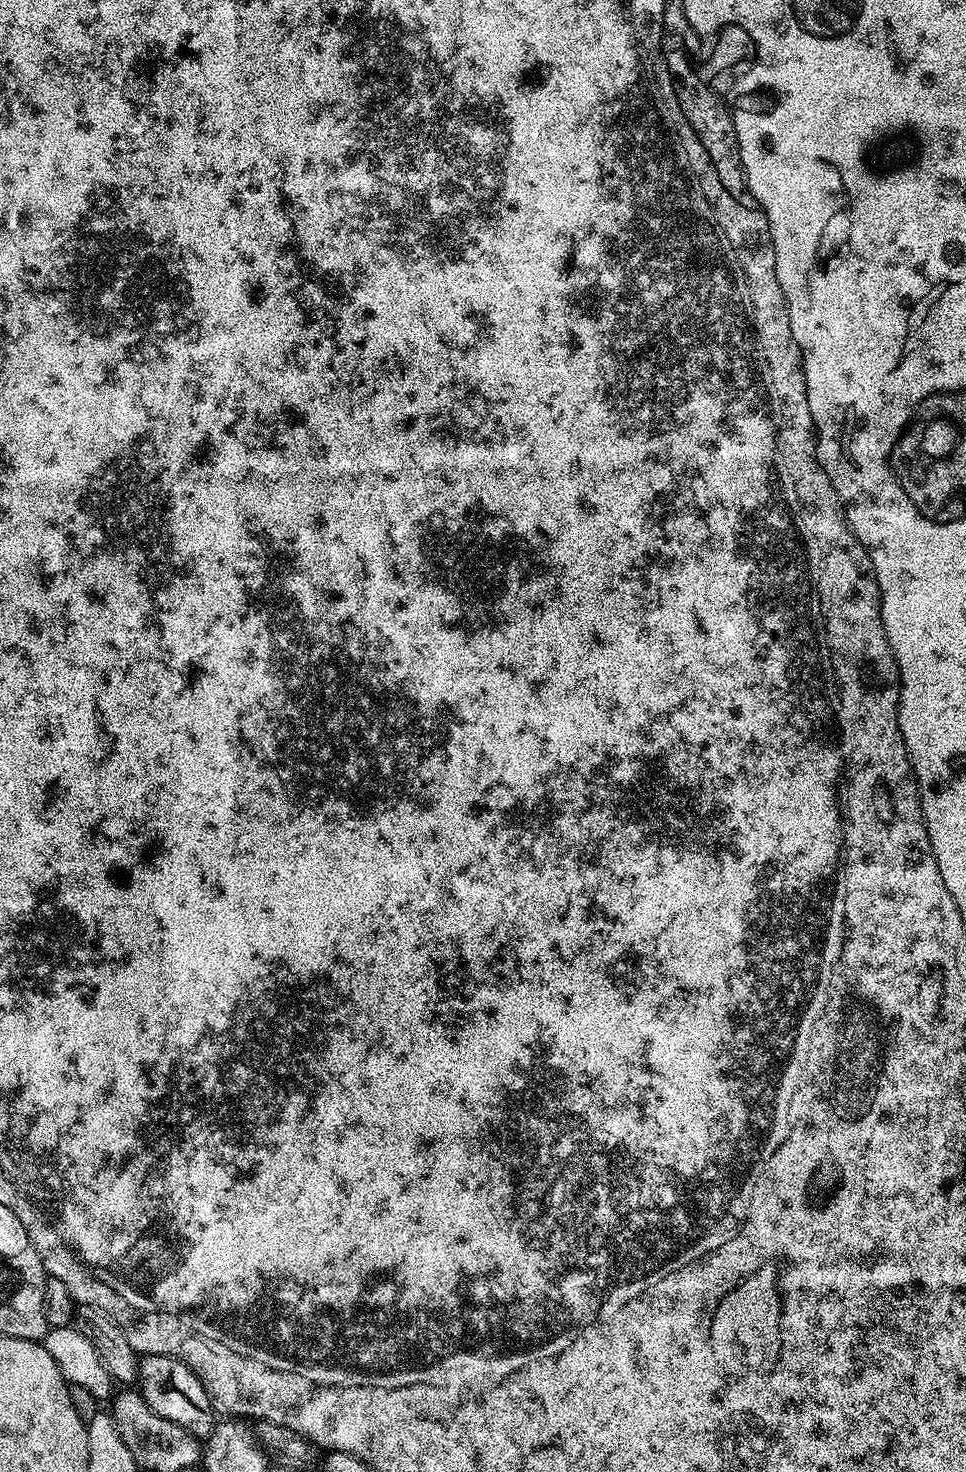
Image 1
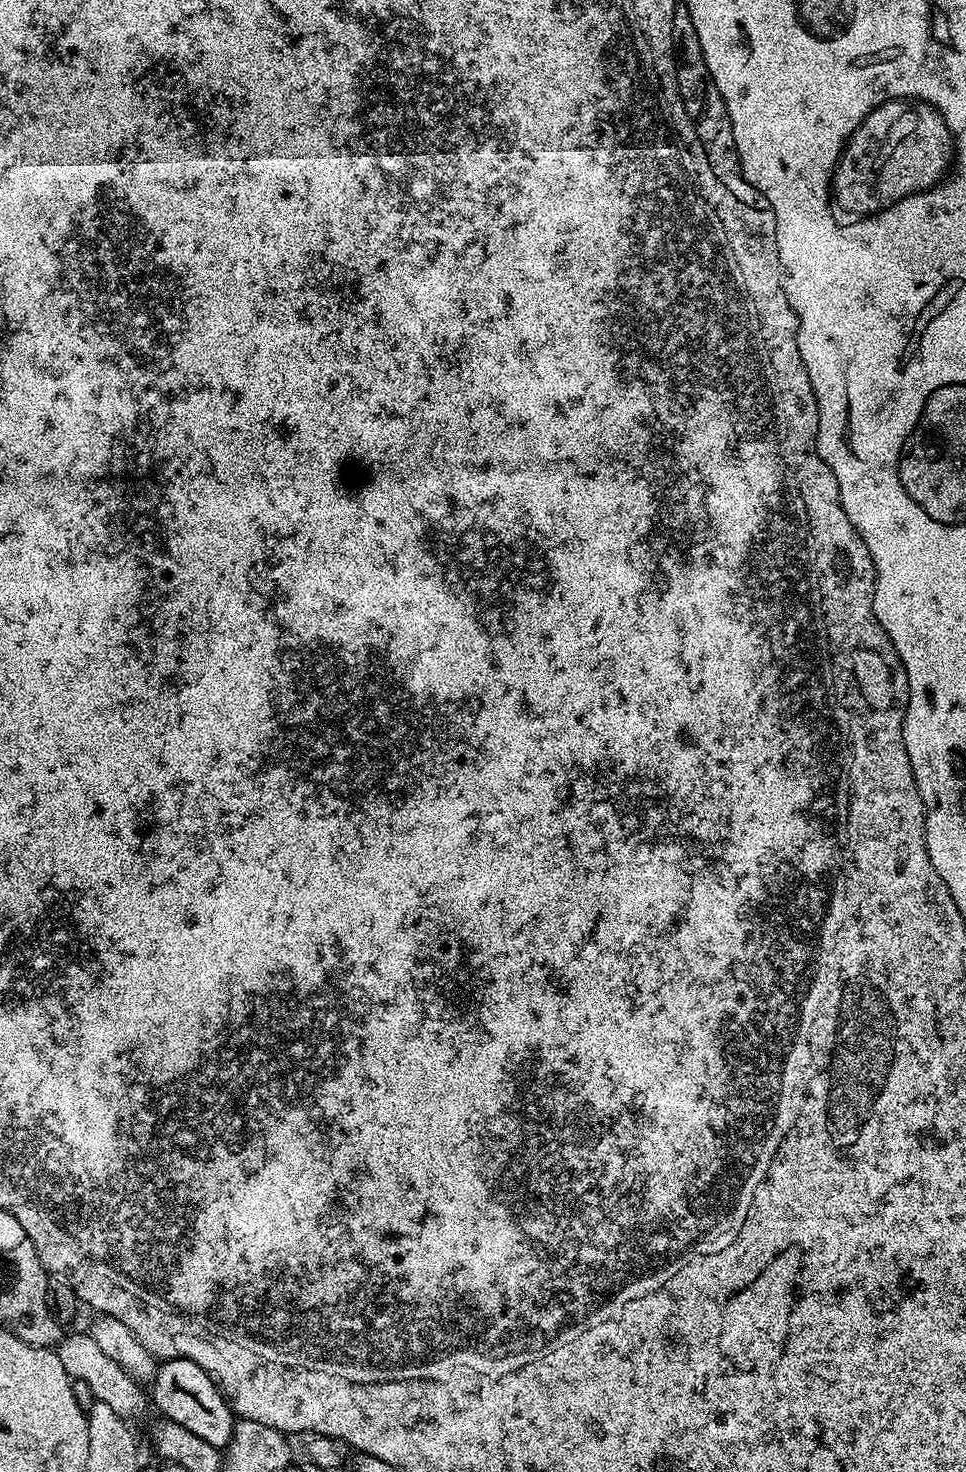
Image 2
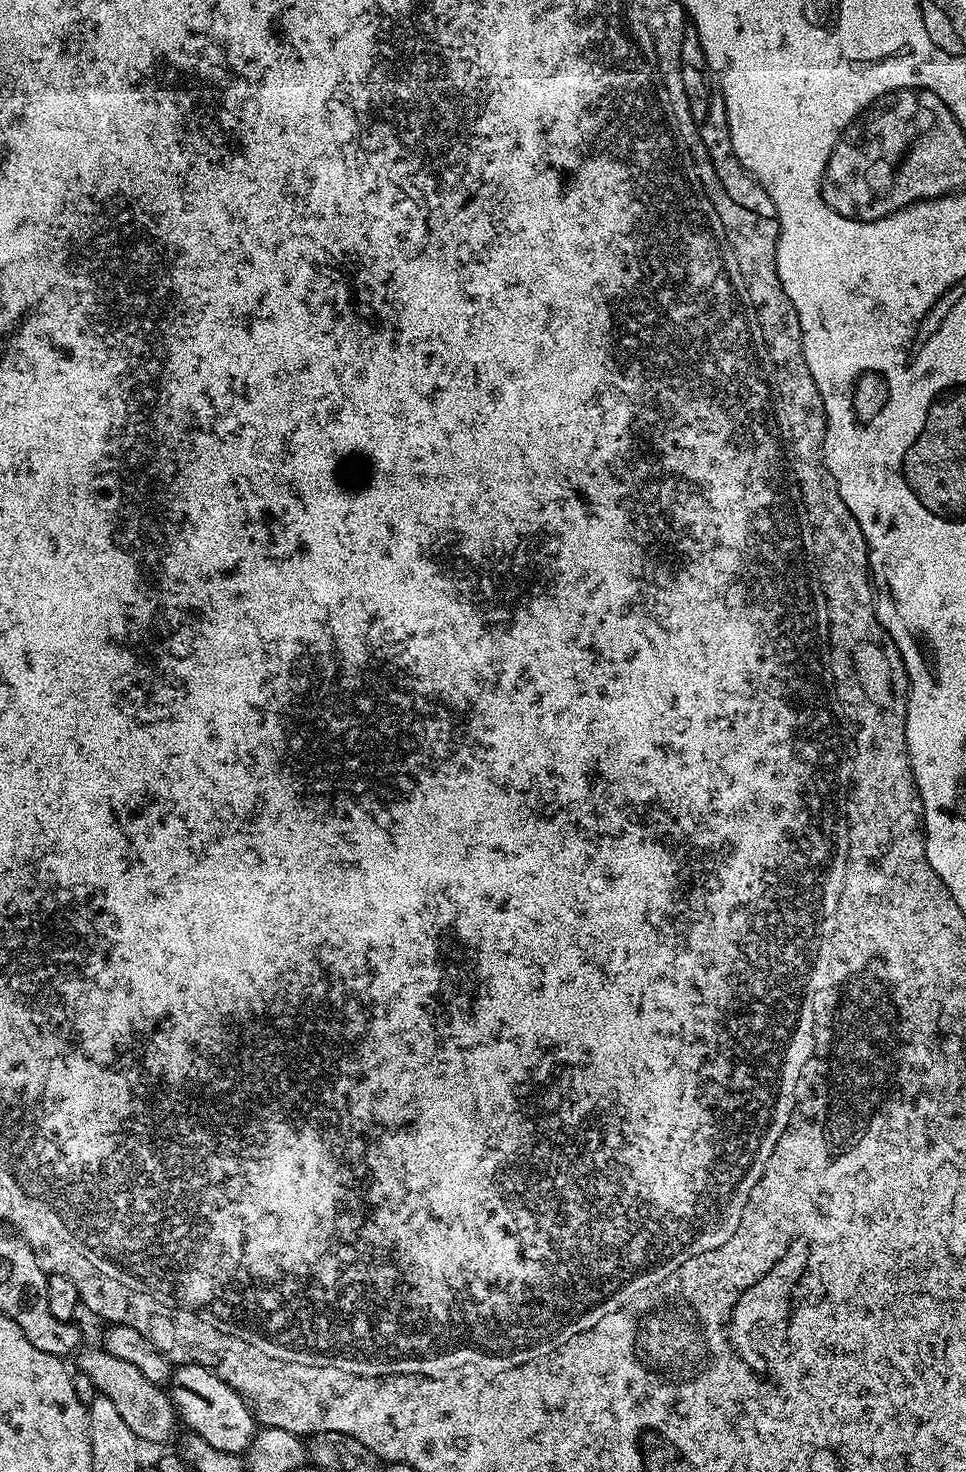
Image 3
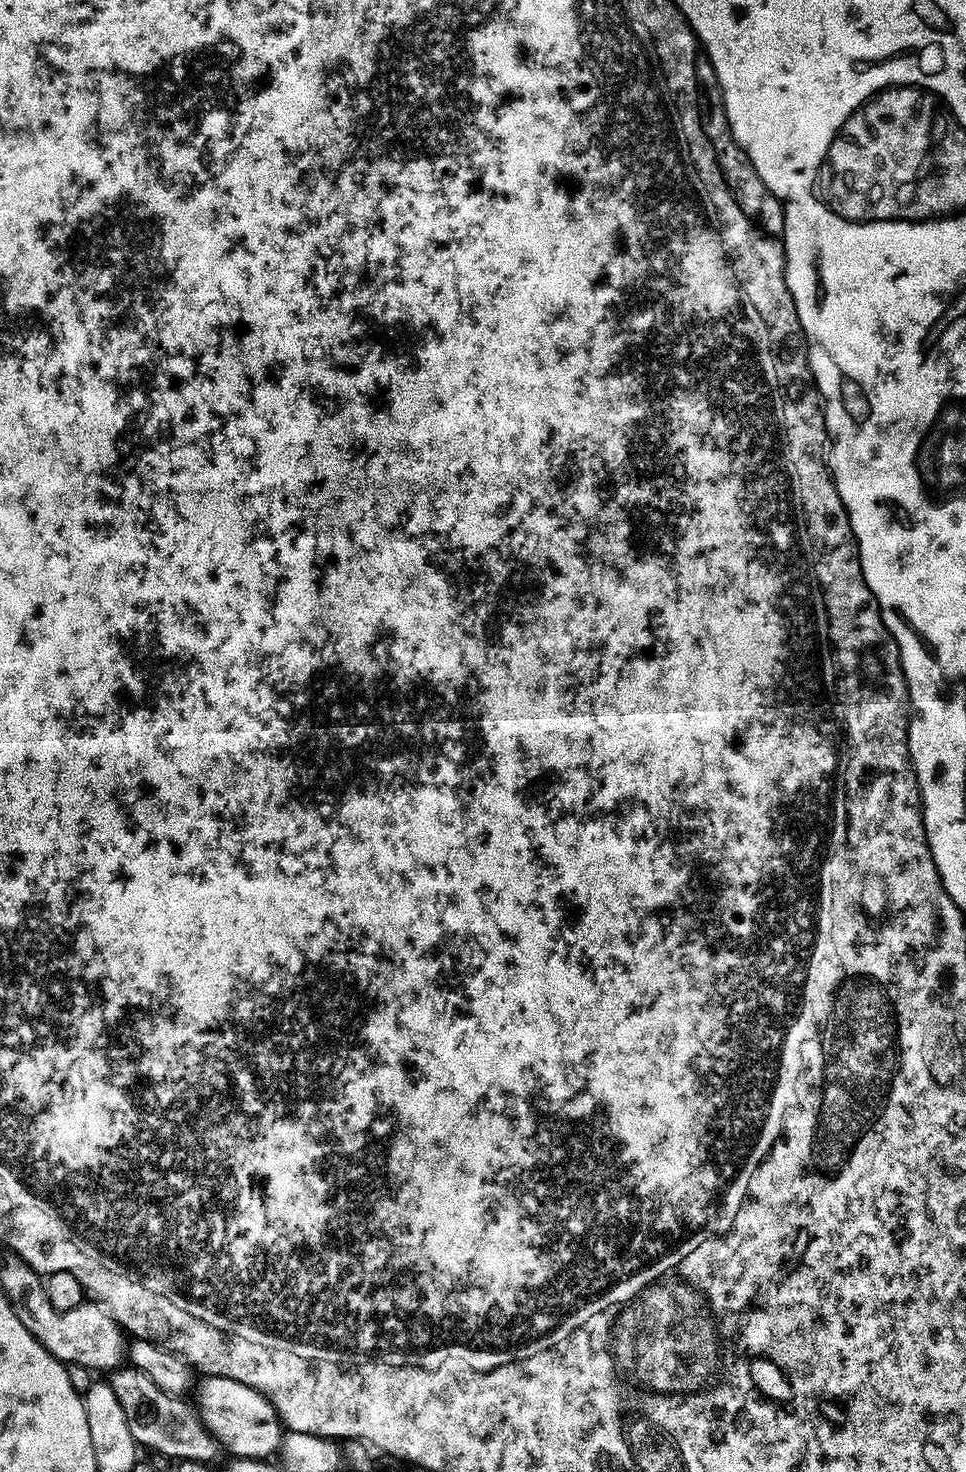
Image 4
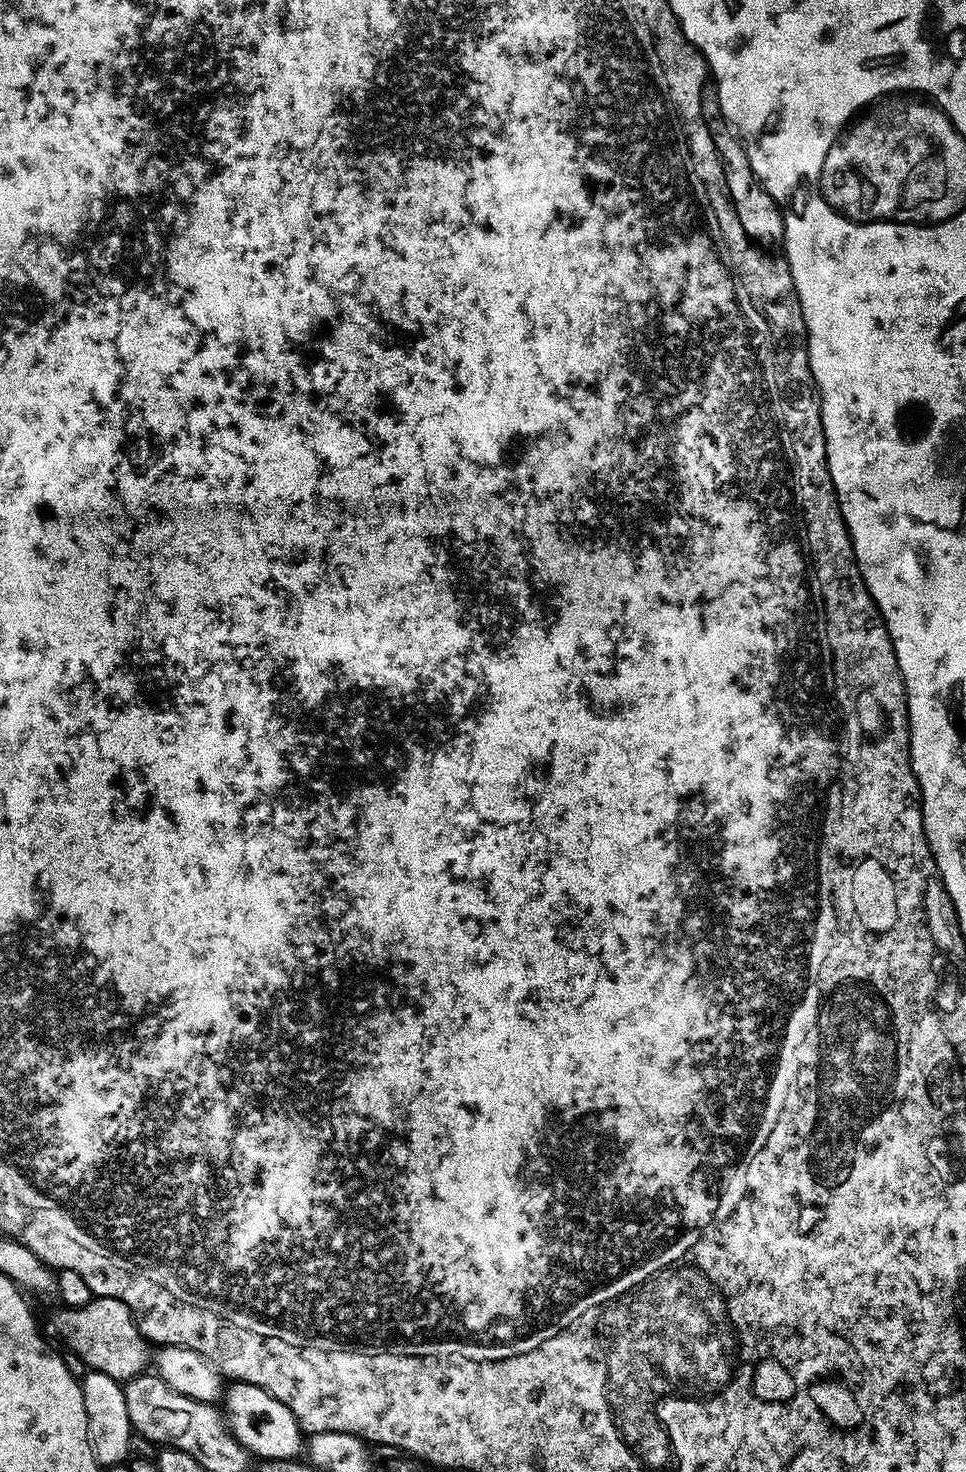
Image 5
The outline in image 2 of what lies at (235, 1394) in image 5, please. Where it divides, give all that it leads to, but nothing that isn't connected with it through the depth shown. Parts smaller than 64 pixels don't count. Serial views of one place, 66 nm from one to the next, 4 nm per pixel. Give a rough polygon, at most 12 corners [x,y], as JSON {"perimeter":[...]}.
{"perimeter":[[165,1360],[150,1385],[164,1420],[225,1449],[234,1413],[192,1360]]}

